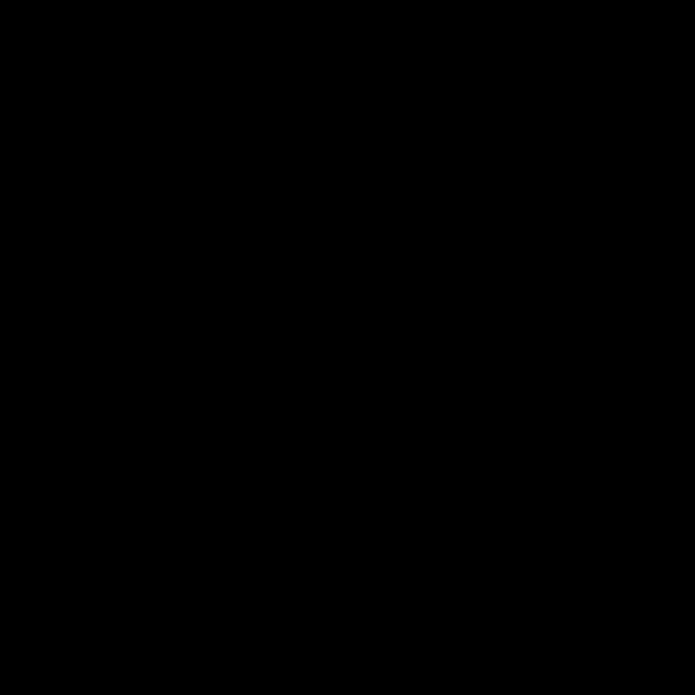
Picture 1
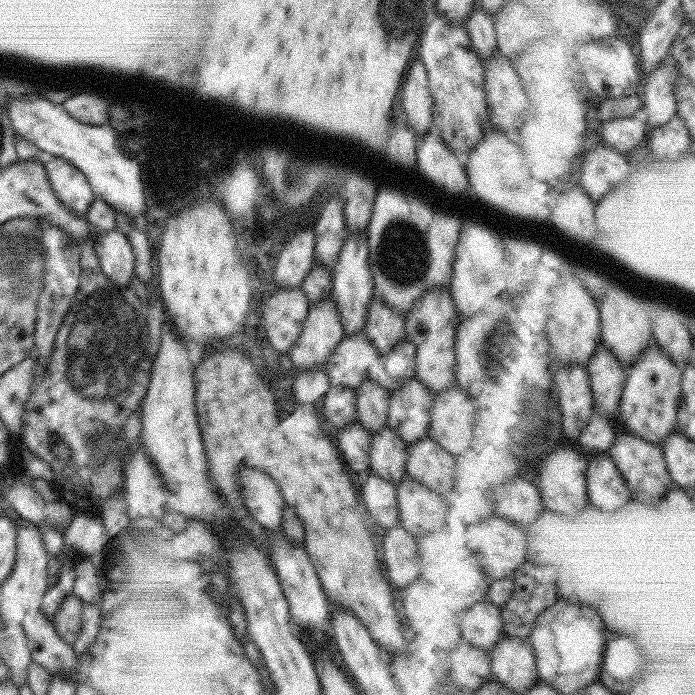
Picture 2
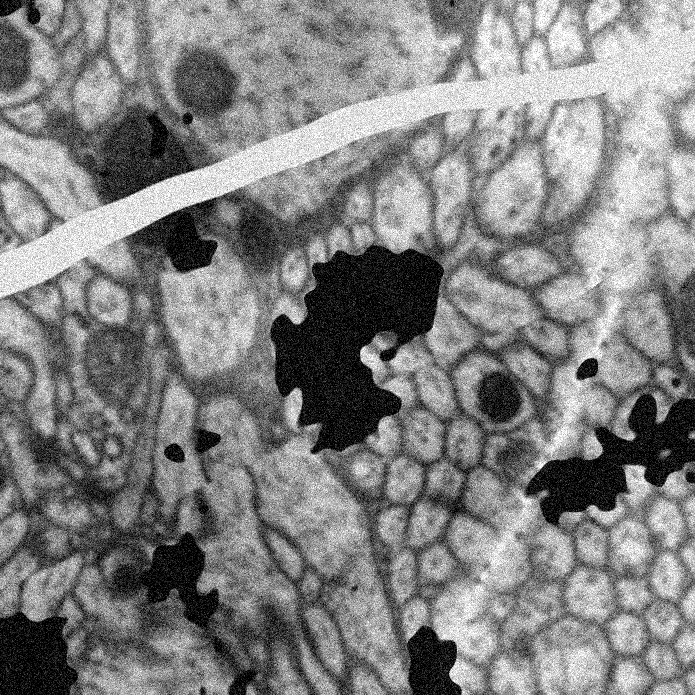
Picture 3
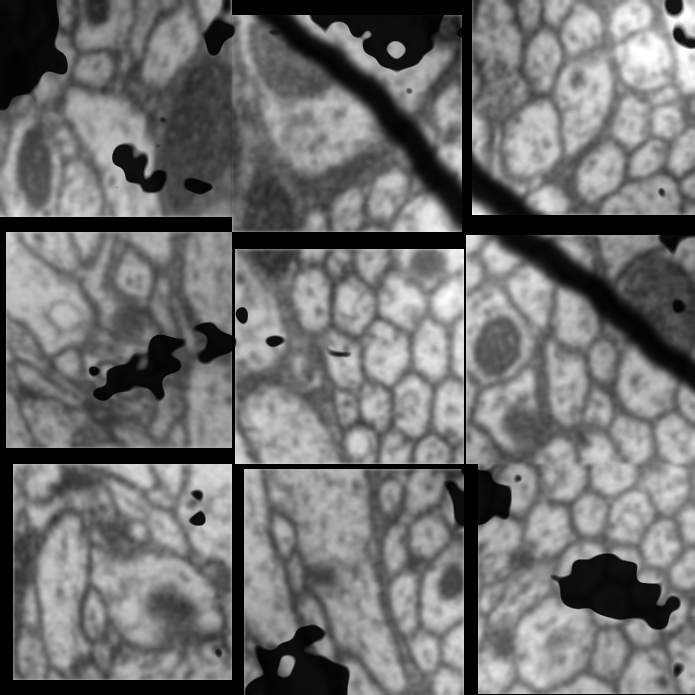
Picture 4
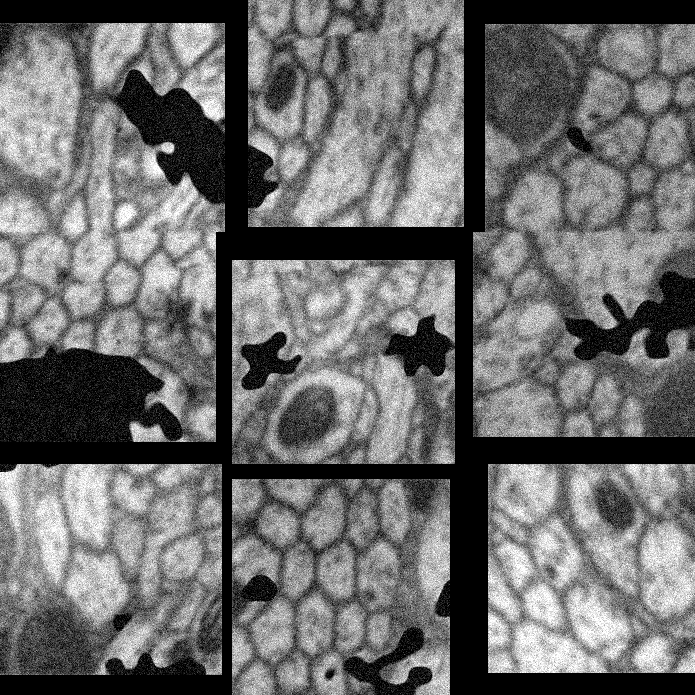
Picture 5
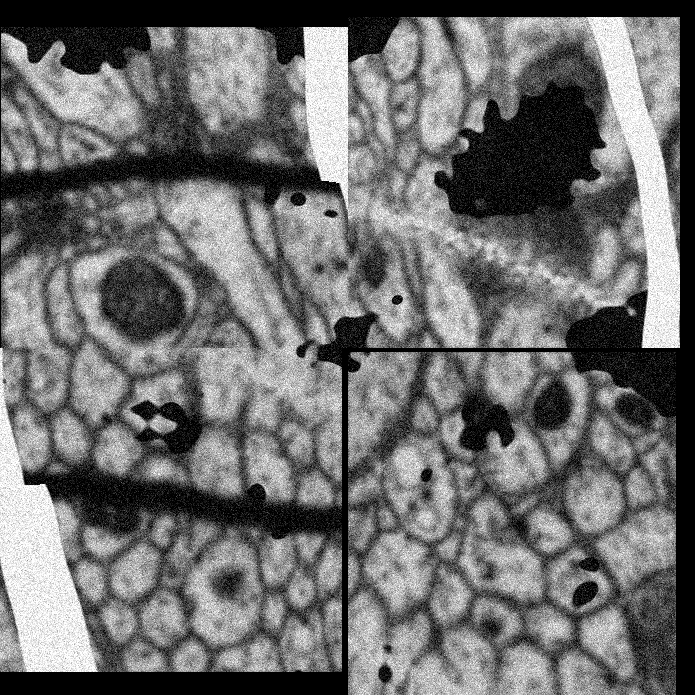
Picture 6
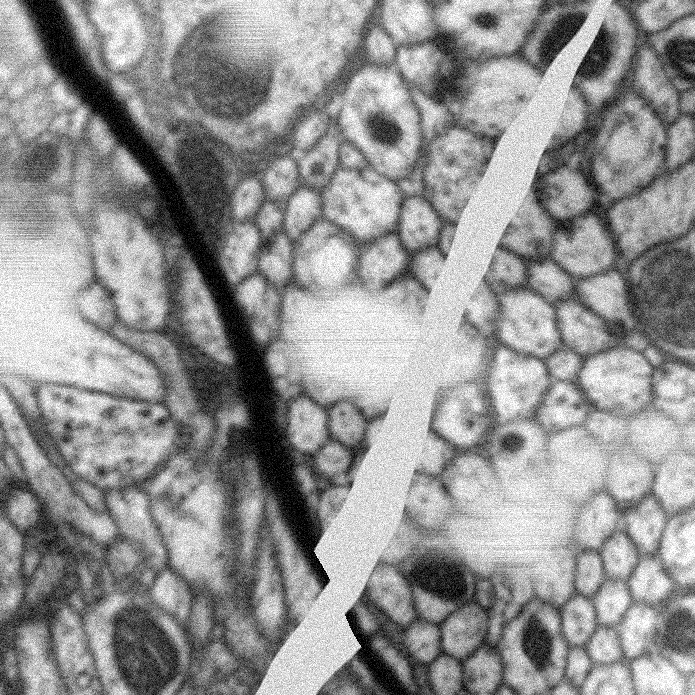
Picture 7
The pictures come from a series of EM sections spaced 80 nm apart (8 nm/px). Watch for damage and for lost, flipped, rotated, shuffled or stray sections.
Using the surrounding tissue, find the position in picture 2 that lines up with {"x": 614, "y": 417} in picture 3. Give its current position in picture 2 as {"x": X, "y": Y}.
{"x": 618, "y": 378}

